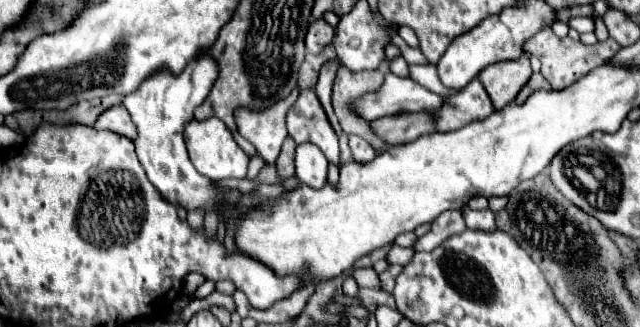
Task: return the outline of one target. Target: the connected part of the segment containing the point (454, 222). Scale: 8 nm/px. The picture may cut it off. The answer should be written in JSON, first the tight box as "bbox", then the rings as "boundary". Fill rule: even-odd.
{"bbox":[415,210,465,250],"boundary":[[[447,210],[445,214],[439,214],[433,224],[431,230],[417,240],[415,250],[433,250],[437,248],[441,242],[445,242],[445,238],[451,238],[453,234],[461,234],[465,230],[465,218],[463,218],[463,210]]]}

